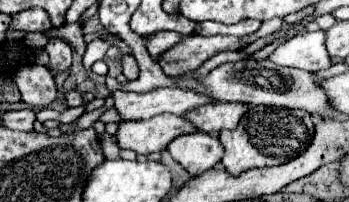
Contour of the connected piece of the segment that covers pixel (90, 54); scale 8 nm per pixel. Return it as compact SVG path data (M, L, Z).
M94 39L92 43L88 43L88 49L84 53L84 67L86 71L92 69L92 65L104 57L104 47L110 47L104 39Z

